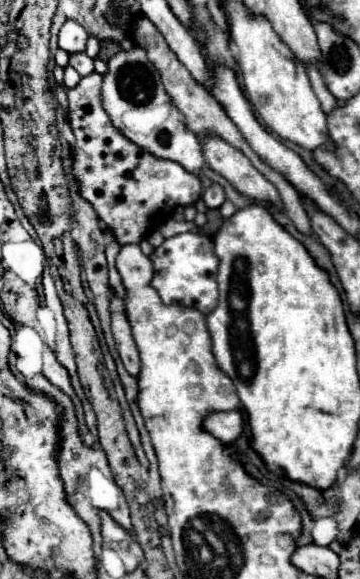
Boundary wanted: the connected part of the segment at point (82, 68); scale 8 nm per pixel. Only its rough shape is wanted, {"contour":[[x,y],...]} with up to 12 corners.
{"contour":[[71,53],[69,65],[75,67],[81,77],[89,75],[93,67],[85,53]]}

